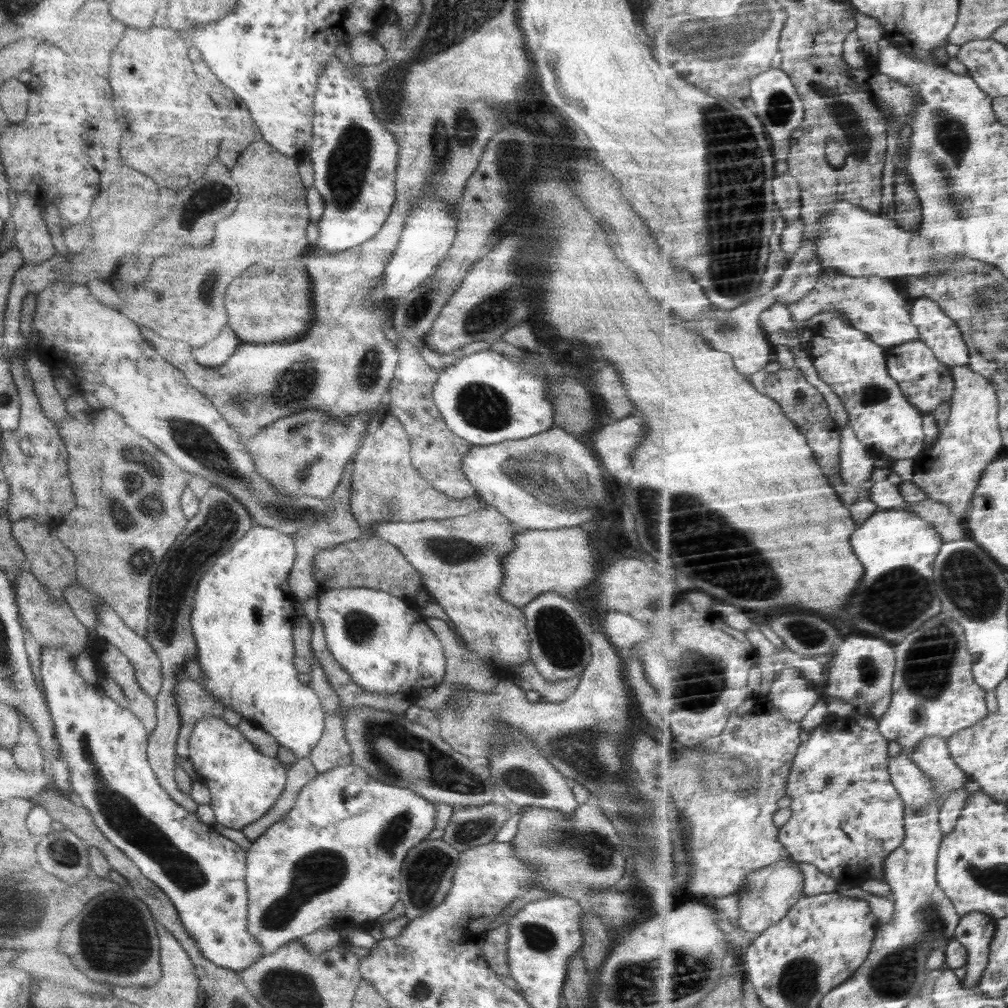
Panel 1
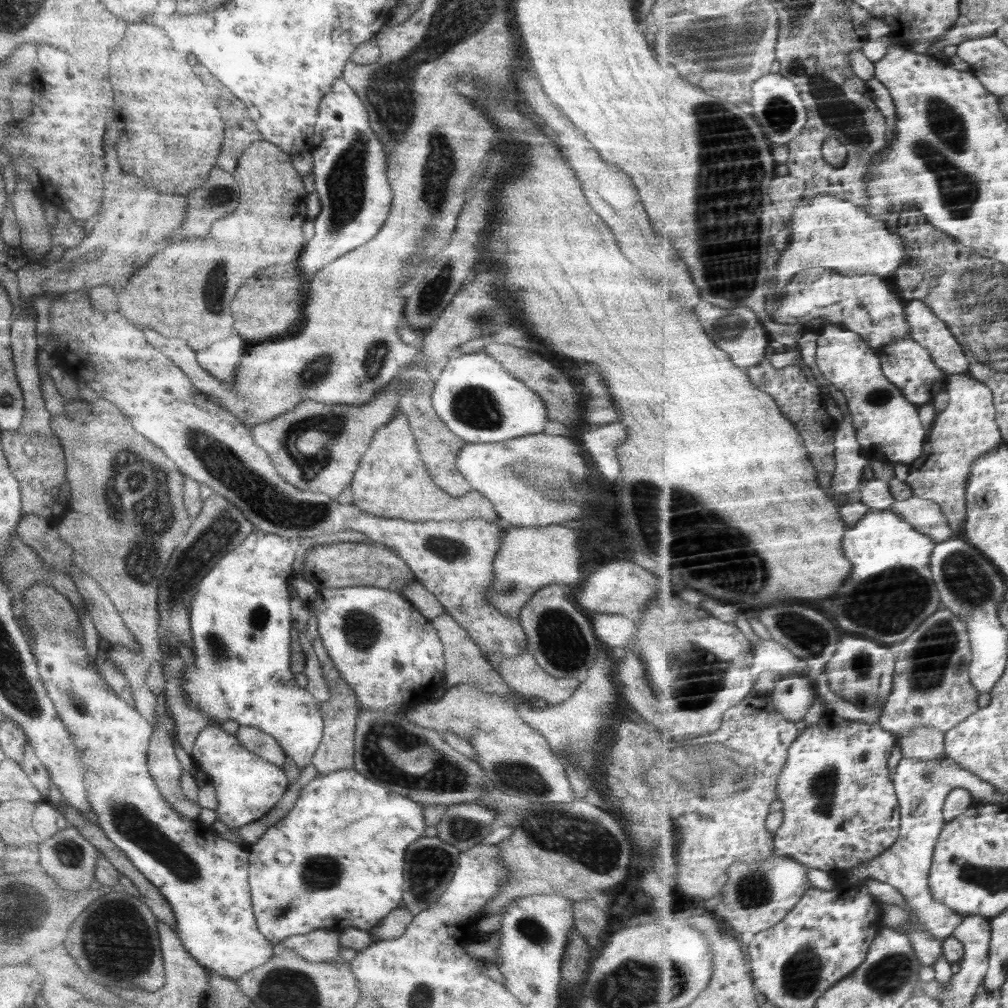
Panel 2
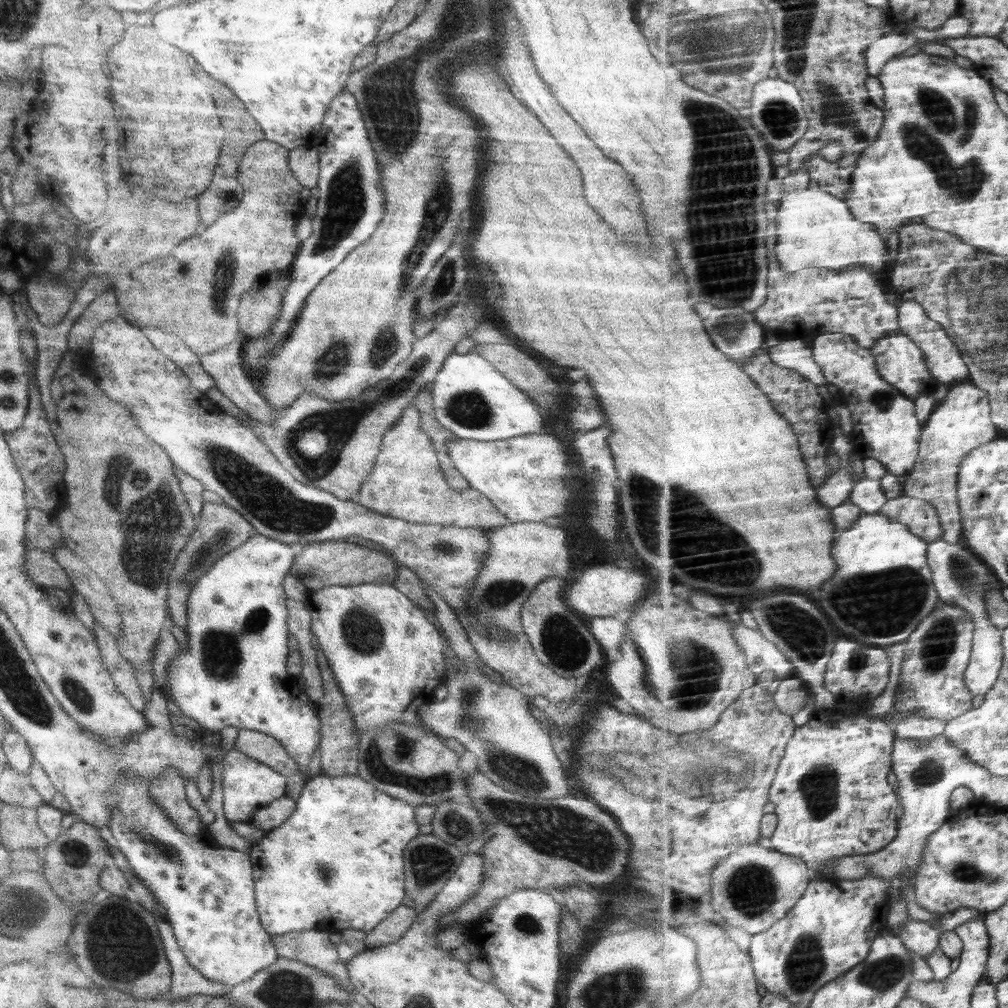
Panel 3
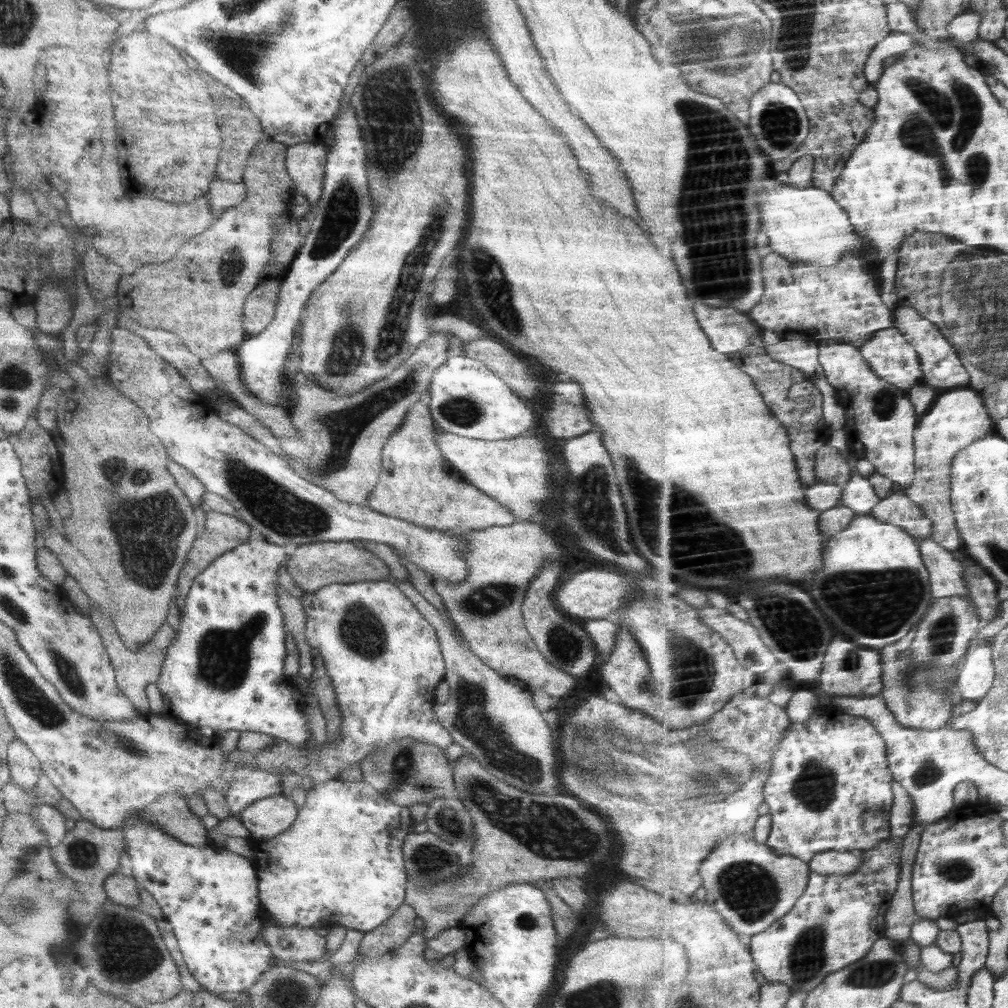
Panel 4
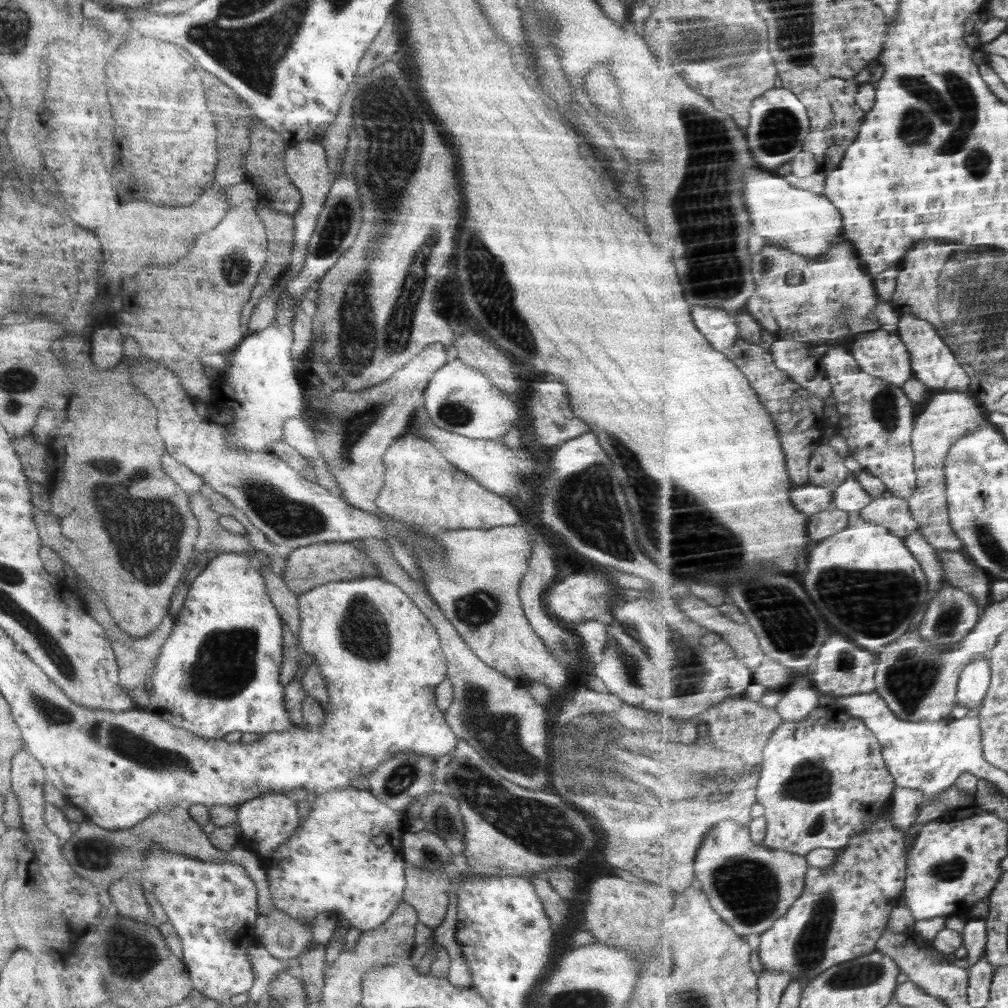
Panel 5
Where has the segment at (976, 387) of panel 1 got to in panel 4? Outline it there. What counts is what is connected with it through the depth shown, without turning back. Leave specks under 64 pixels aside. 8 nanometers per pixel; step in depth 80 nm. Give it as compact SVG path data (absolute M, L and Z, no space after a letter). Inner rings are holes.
M973 387L942 391L939 398L934 403L934 408L921 417L921 424L918 425L917 477L915 483L906 490L906 494L924 507L930 514L930 519L936 522L931 538L950 550L961 550L964 549L964 538L958 528L957 513L953 507L953 464L961 450L998 432L998 429L985 398Z

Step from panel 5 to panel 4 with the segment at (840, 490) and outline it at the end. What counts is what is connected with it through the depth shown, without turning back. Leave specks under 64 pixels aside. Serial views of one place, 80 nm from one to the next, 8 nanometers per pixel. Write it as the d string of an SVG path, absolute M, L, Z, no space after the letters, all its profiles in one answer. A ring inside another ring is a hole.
M852 468L851 481L845 486L841 504L853 508L858 516L872 515L871 510L883 499L875 492L875 486L870 482L869 477Z

